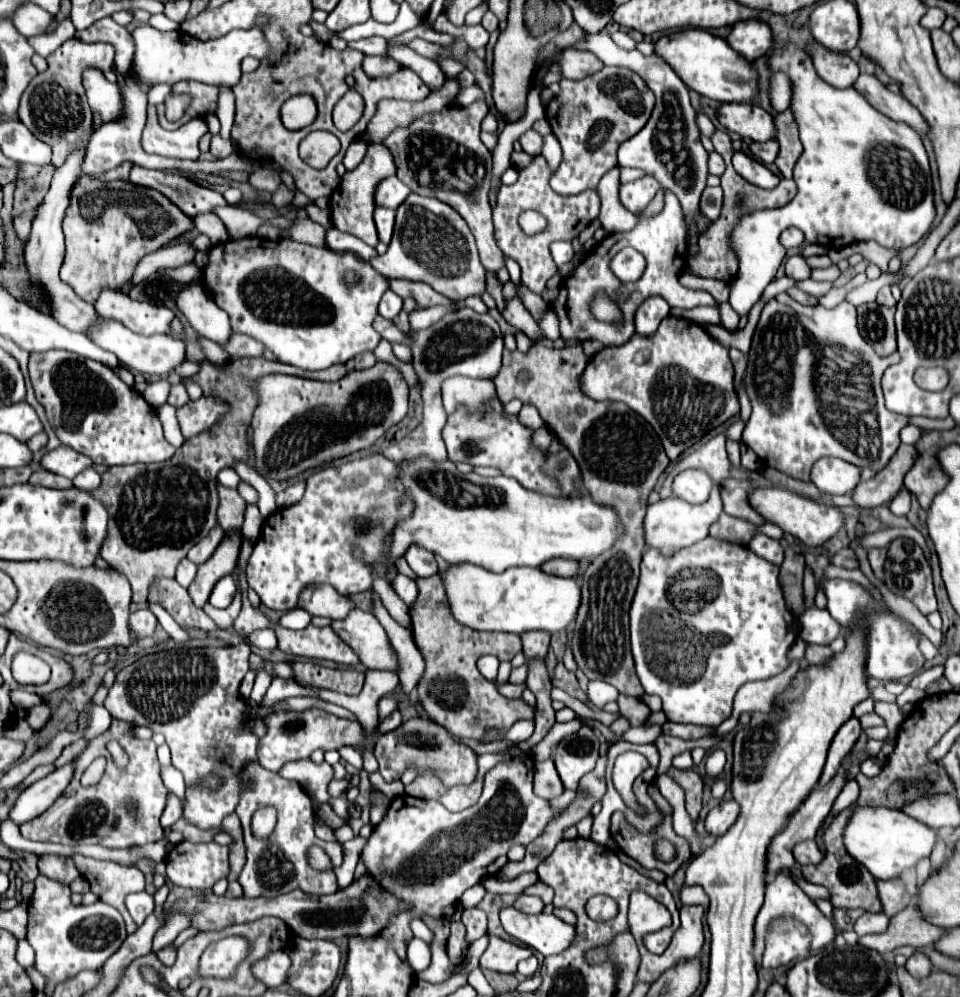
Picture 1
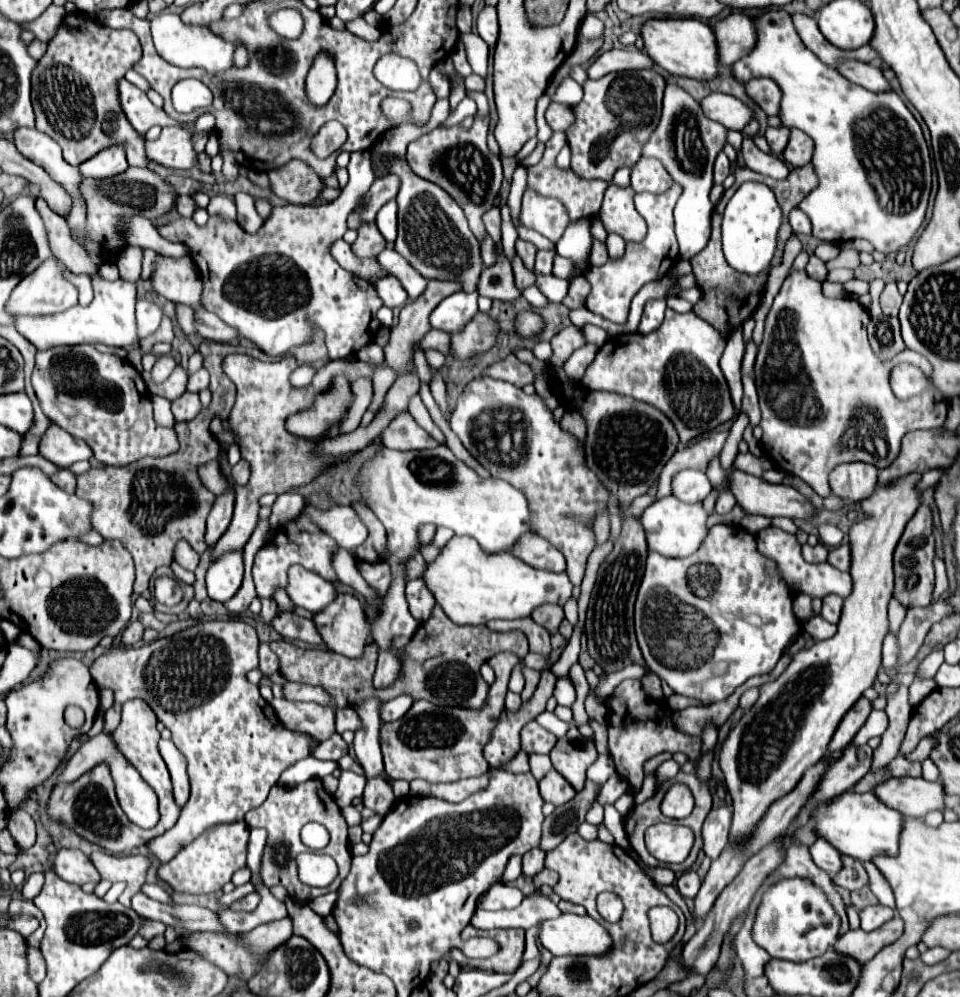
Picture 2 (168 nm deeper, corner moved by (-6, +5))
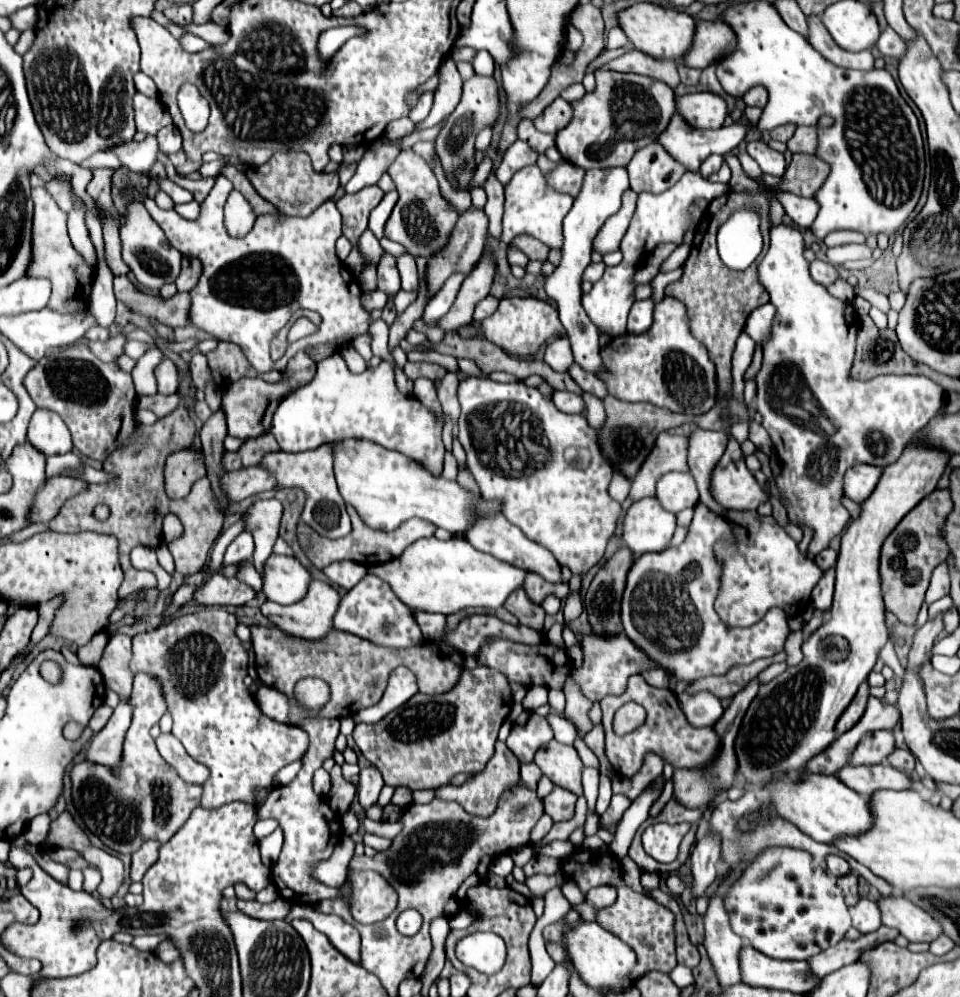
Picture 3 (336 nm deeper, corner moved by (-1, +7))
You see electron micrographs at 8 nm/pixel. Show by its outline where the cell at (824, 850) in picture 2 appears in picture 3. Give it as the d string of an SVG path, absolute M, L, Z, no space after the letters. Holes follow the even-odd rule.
M829 855L829 857L827 857L827 867L829 867L829 871L831 871L835 877L843 877L843 875L847 875L847 873L851 871L849 863L847 863L843 857L839 857L839 855Z

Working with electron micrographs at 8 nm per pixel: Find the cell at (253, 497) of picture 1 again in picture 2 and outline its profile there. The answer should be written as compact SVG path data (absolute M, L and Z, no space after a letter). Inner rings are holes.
M240 459L240 463L232 467L232 473L230 475L232 475L232 481L236 485L246 485L248 483L248 477L250 477L250 465L248 465L248 461Z

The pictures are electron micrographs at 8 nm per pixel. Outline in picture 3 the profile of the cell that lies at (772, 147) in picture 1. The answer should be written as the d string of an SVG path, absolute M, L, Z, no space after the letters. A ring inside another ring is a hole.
M781 125L781 127L773 129L769 135L771 135L771 139L775 139L775 141L789 141L789 139L793 137L795 129L797 129L795 125Z

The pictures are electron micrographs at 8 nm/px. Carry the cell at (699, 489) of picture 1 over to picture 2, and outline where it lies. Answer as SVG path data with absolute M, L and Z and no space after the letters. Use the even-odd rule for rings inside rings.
M684 469L672 481L672 493L686 503L704 501L704 497L712 491L712 483L706 473L700 469Z

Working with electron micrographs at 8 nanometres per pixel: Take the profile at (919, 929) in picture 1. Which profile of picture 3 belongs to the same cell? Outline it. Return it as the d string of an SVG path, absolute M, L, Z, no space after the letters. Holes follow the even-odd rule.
M879 927L875 933L867 933L861 935L859 939L851 941L851 939L841 939L837 945L829 947L827 951L821 951L819 955L813 955L811 959L807 959L811 973L817 977L825 977L827 973L833 973L845 965L851 965L857 961L857 957L867 951L869 947L875 947L879 943L885 941L893 941L899 933L895 929L889 927Z

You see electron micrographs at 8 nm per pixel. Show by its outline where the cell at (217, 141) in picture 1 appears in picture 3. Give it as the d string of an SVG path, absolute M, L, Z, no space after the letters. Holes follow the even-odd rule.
M215 160L212 162L203 163L201 165L201 169L199 169L199 173L201 173L203 177L216 177L219 173L219 169L221 169L223 165L226 165L226 163L223 160Z

